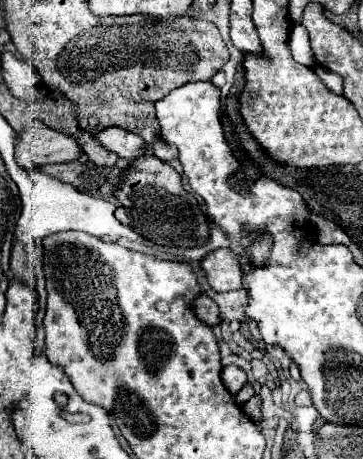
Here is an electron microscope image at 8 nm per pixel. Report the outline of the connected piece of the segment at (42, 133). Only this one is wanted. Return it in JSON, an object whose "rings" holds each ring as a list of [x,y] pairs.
{"rings":[[[34,120],[16,144],[16,160],[28,170],[54,162],[72,162],[82,156],[82,148],[74,136],[52,130],[44,122]]]}

